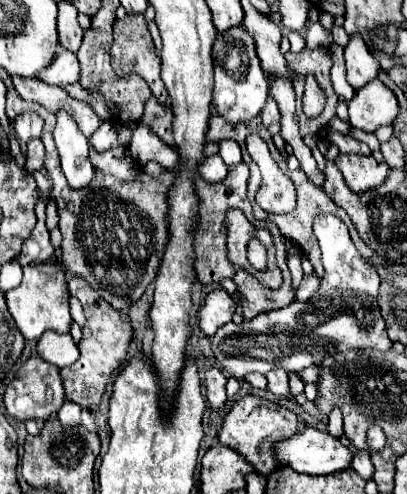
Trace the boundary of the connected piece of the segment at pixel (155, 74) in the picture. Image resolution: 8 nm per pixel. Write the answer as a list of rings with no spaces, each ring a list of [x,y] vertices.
[[[135,14],[135,16],[125,16],[123,20],[115,20],[115,24],[113,24],[113,46],[111,46],[109,54],[111,54],[111,66],[113,66],[117,76],[133,74],[135,72],[135,64],[137,64],[137,76],[141,76],[149,84],[149,88],[151,88],[153,96],[157,98],[157,102],[165,106],[167,92],[165,92],[163,80],[159,76],[161,60],[155,54],[155,46],[153,46],[153,40],[151,40],[151,34],[147,30],[147,22],[145,22],[143,16]]]

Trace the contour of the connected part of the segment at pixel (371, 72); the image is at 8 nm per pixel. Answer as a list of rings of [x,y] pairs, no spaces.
[[[359,34],[351,36],[349,44],[345,46],[345,62],[347,62],[347,82],[359,90],[369,80],[377,78],[379,64],[369,54],[363,38]]]

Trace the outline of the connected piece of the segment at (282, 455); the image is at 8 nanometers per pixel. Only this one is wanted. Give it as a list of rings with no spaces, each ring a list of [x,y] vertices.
[[[305,426],[301,434],[275,446],[279,466],[291,464],[293,470],[313,476],[327,476],[351,468],[353,452],[339,440],[313,426]]]

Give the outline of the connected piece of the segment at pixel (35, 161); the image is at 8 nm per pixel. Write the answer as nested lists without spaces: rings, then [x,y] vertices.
[[[33,138],[27,142],[27,154],[25,154],[25,170],[29,176],[39,172],[45,162],[45,148],[39,138]]]

